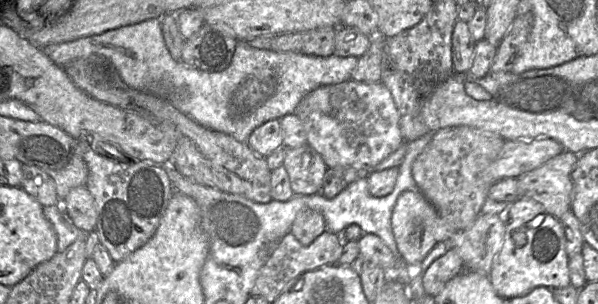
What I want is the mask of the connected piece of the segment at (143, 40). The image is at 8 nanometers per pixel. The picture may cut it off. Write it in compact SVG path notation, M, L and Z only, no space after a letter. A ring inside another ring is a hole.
M158 18L74 41L51 44L42 50L61 67L91 55L104 56L111 61L130 88L165 98L178 111L202 127L223 132L245 143L248 143L250 134L258 126L294 113L299 102L312 90L350 80L359 61L359 58L352 56L319 57L294 52L275 52L257 49L247 41L238 41L232 61L226 69L218 72L205 71L187 65L182 60L177 61L171 56L162 34L161 20ZM249 77L273 77L276 89L262 105L239 117L230 112L230 102L232 103L232 96L239 84Z

